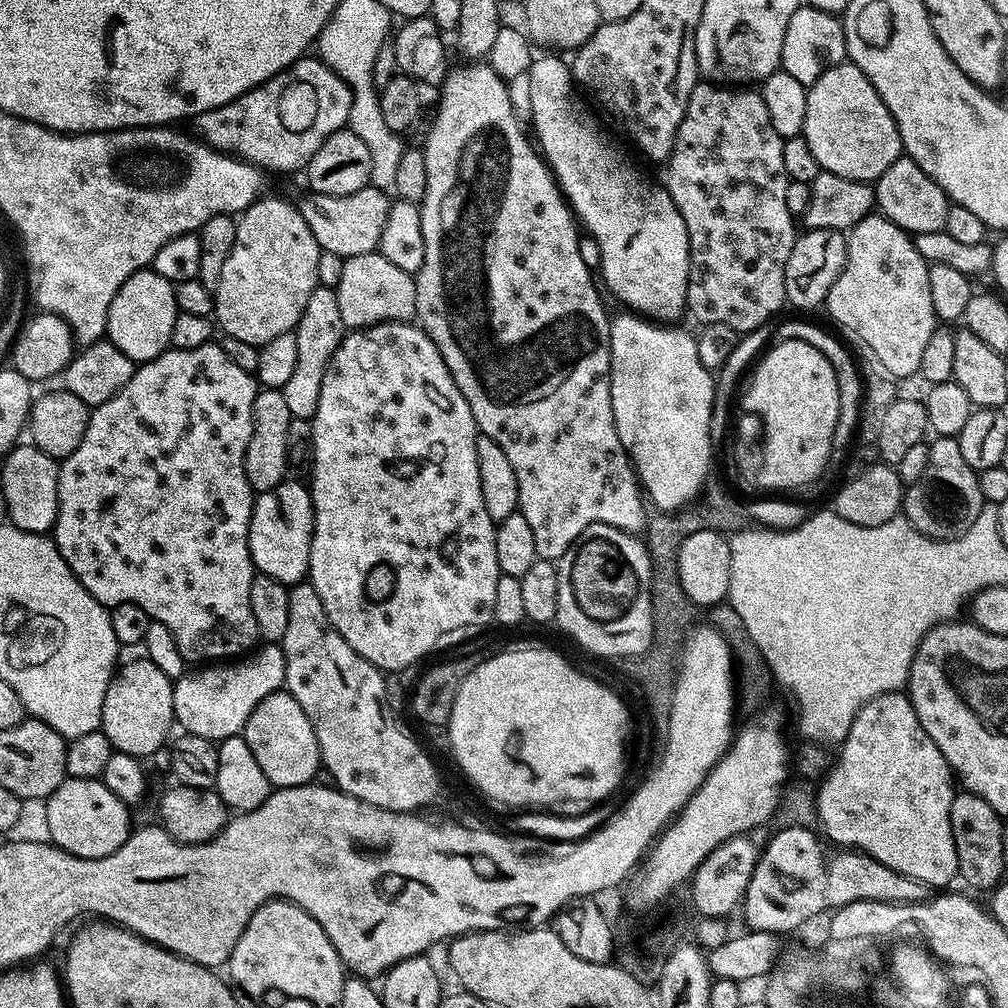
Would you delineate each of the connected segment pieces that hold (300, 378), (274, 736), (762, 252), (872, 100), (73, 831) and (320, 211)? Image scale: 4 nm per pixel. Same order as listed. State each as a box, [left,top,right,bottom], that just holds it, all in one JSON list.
[[282,286,346,420],[242,690,322,789],[666,82,798,334],[802,64,902,182],[47,778,129,860],[298,186,390,258]]

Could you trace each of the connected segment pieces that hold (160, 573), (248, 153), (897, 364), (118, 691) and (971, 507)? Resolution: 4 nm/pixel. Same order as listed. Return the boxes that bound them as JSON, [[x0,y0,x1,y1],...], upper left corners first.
[[54,342,260,662],[194,58,352,172],[826,214,938,378],[100,658,174,758],[902,436,985,540]]

